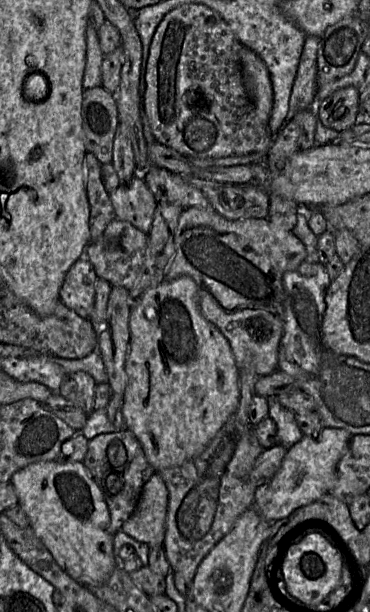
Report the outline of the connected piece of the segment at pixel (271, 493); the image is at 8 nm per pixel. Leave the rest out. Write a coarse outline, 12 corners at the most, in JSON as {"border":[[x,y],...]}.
{"border":[[323,427],[289,448],[253,506],[272,523],[329,493],[348,451]]}

